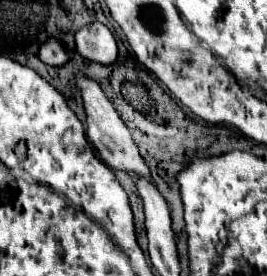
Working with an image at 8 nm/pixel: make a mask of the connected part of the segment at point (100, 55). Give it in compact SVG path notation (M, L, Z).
M93 22L75 32L75 50L83 58L99 64L115 64L117 62L117 42L107 26L101 22Z

